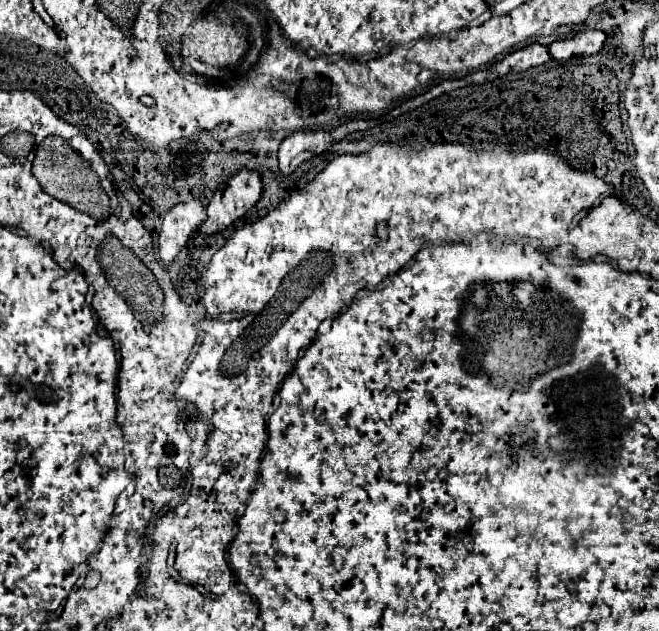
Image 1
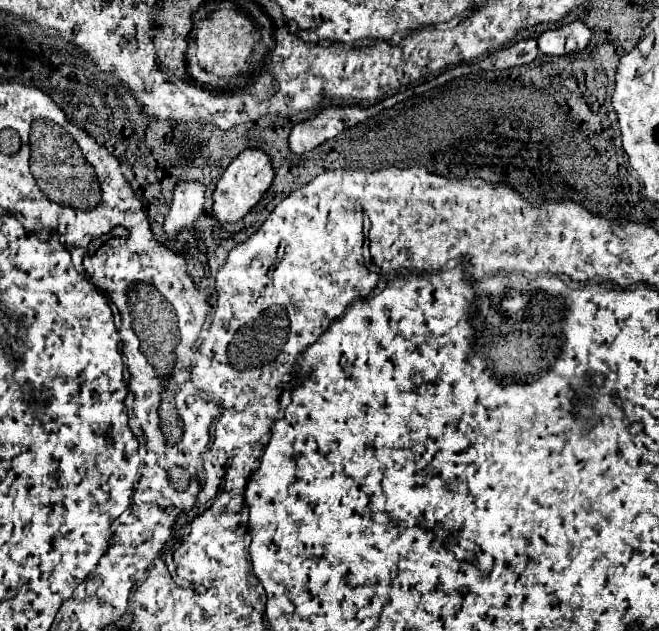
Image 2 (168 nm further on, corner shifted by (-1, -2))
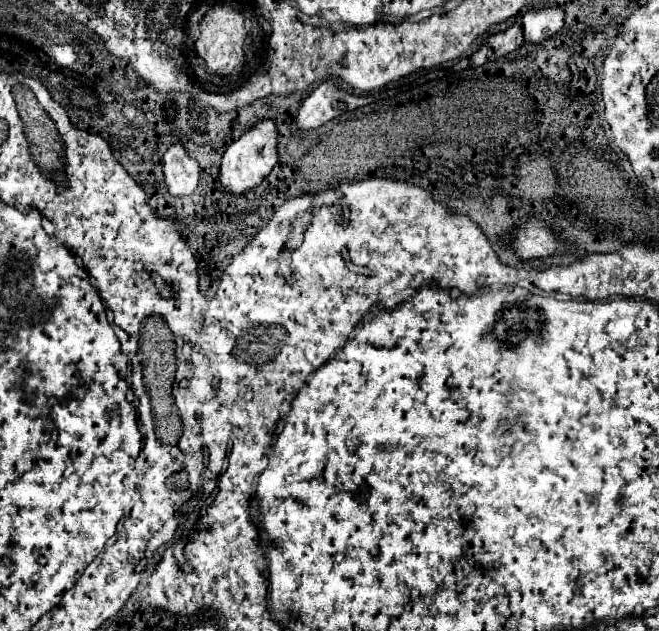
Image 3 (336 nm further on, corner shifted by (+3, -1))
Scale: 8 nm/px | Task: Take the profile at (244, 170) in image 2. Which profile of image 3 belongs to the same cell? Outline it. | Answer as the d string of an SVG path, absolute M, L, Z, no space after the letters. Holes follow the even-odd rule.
M263 120L251 130L247 130L239 140L235 140L225 150L223 160L221 160L221 174L219 174L221 188L229 196L241 196L253 190L255 186L259 186L269 176L275 164L277 164L277 130L275 130L273 120Z

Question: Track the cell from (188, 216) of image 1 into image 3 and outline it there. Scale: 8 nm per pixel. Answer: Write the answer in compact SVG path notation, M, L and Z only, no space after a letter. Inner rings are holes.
M173 144L165 152L163 172L165 172L165 184L167 184L171 196L183 198L197 190L201 168L193 158L187 156L187 152L181 144Z

